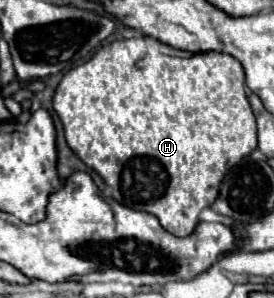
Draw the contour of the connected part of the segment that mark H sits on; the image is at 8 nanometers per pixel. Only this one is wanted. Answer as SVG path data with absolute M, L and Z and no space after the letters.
M142 36L142 38L130 38L130 40L116 40L110 44L104 44L100 52L96 52L88 62L68 70L64 78L60 80L56 94L54 94L54 110L60 116L66 132L66 142L68 146L78 154L78 158L92 170L100 174L100 178L112 188L112 198L120 202L122 206L128 206L132 210L142 210L148 214L154 214L162 228L168 230L174 236L190 236L196 232L198 226L198 216L204 208L212 206L214 200L218 198L220 186L228 170L238 164L244 156L252 154L258 148L258 138L256 138L256 118L252 114L250 102L244 92L244 68L242 64L224 52L204 52L204 54L192 54L184 52L178 48L172 48L152 36Z

